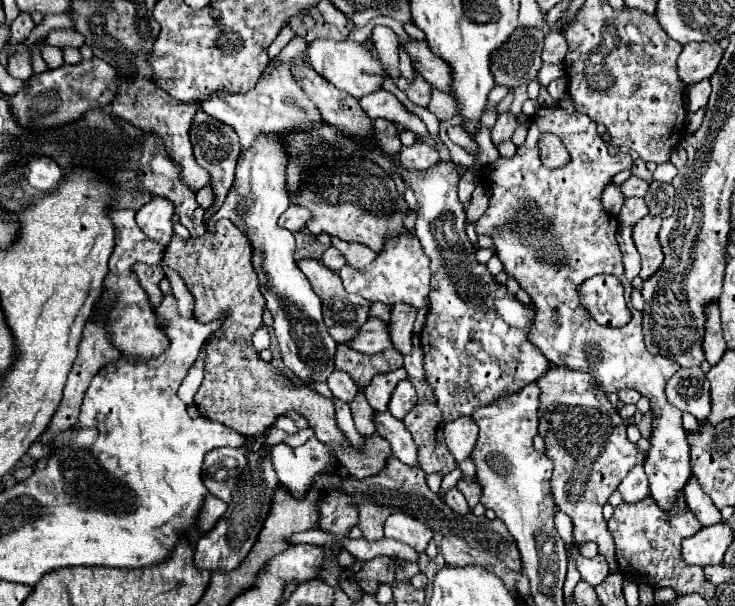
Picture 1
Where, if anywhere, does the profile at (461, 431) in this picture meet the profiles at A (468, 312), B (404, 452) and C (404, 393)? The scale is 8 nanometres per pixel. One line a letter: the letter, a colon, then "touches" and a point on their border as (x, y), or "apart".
A: touches (457, 418)
B: apart
C: apart

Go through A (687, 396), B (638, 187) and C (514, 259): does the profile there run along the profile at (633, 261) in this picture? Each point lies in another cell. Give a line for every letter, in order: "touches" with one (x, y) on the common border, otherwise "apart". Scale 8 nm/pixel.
A: apart
B: apart
C: touches (622, 255)

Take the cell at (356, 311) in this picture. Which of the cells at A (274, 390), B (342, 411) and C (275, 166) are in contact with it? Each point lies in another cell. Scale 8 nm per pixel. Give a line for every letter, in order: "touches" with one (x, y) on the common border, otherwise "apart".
A: apart
B: apart
C: touches (320, 302)

